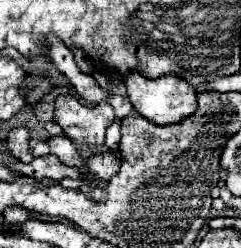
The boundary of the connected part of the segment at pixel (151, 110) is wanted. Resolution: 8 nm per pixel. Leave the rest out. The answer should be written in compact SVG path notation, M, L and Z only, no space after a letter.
M129 74L125 78L125 86L127 86L127 94L129 94L133 108L157 126L177 124L177 122L189 118L197 108L195 88L187 86L187 82L183 78L177 78L177 76L161 76L157 80L149 80L141 74Z

